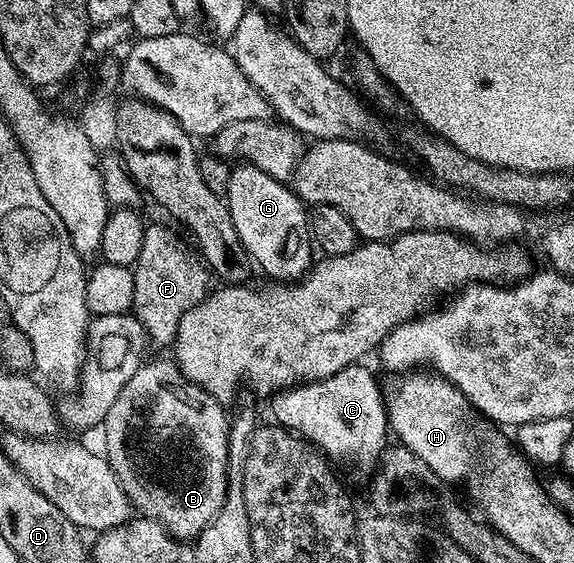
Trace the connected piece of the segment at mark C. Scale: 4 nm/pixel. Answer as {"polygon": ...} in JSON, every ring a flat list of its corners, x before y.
{"polygon":[[364,364,347,366,342,372,319,378,316,382,289,386,279,391,271,402,275,425,315,444,331,459,371,467,389,445,390,427,388,409,384,407,384,390]]}

